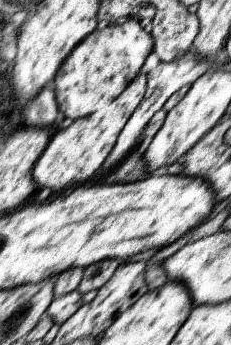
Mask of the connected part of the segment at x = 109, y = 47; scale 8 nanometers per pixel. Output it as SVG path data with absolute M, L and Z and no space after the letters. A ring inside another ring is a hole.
M130 17L125 23L113 24L104 29L92 31L83 41L75 46L54 77L54 90L60 113L69 119L79 119L105 108L137 77L147 56L153 51L154 39L141 28L137 18Z

